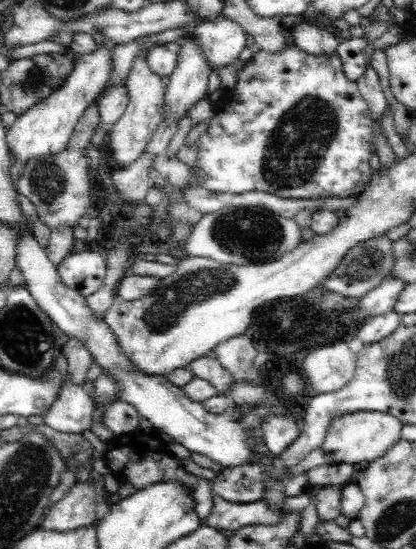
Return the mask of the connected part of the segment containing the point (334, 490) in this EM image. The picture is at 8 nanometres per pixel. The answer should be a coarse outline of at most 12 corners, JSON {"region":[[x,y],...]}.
{"region":[[344,484],[318,485],[306,491],[315,500],[318,524],[341,514]]}

